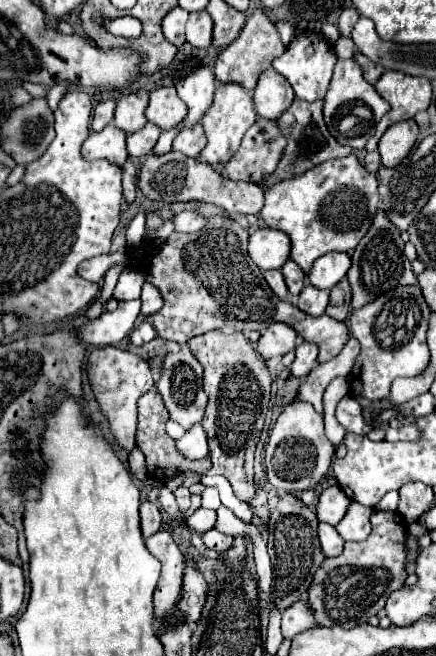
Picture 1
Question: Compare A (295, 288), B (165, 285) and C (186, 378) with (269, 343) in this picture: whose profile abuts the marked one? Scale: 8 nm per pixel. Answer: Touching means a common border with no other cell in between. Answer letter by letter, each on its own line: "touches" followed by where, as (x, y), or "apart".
A: apart
B: touches (282, 322)
C: apart

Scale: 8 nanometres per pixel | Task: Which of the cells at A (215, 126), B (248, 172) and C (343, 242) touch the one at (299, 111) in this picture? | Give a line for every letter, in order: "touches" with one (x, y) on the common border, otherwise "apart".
A: apart
B: touches (281, 154)
C: touches (308, 169)

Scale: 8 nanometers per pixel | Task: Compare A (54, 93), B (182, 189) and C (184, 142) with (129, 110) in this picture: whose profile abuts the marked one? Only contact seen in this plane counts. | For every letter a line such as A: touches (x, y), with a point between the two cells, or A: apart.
A: apart
B: apart
C: apart

